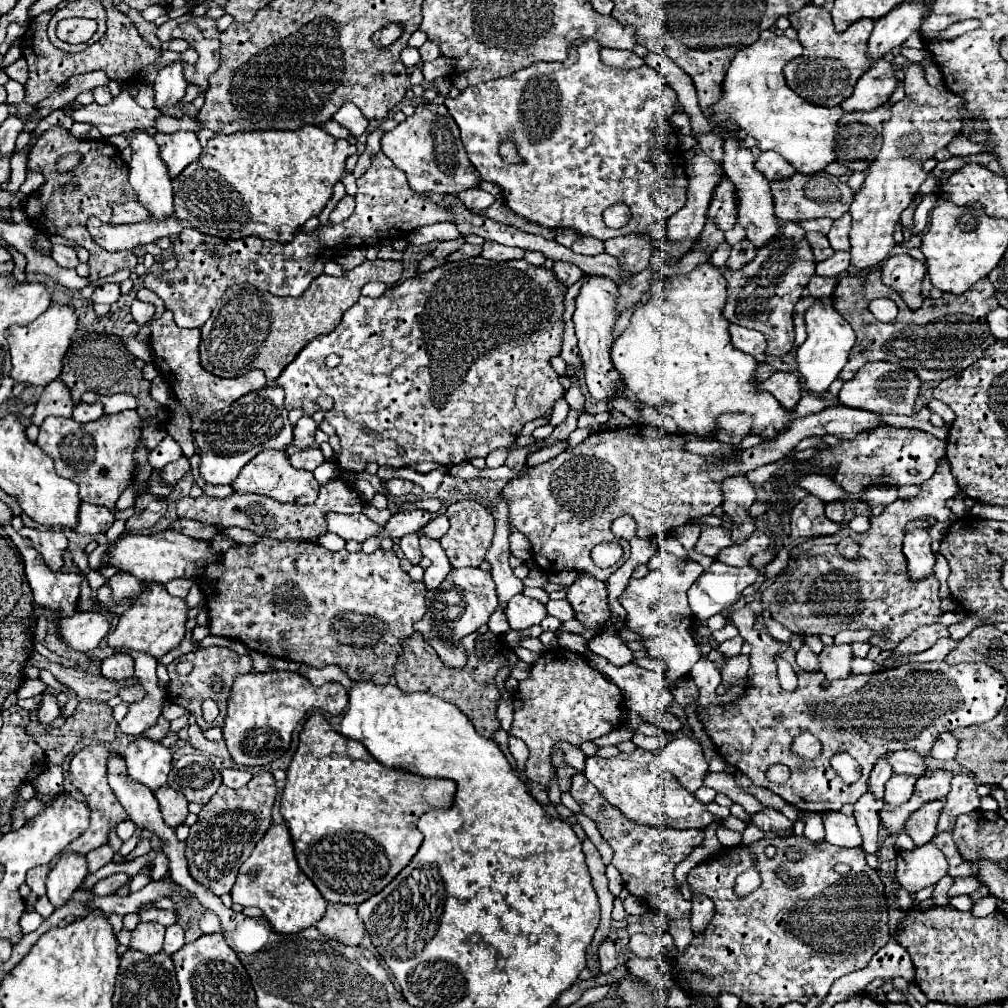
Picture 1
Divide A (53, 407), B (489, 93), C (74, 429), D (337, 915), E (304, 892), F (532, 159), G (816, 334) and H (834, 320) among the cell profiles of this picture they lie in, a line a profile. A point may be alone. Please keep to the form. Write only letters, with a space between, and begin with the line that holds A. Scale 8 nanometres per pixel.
A
B F
C
D
E
G H

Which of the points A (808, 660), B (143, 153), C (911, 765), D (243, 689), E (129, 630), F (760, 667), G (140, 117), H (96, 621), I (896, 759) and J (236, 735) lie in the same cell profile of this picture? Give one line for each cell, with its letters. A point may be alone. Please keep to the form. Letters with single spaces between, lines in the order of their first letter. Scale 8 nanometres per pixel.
A
B
C I
D J
E
F
G
H

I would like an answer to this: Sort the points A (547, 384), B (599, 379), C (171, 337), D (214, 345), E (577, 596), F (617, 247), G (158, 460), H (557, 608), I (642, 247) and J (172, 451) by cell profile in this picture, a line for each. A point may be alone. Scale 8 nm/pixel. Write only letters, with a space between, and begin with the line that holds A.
A
B
C
D
E
F I
G J
H

